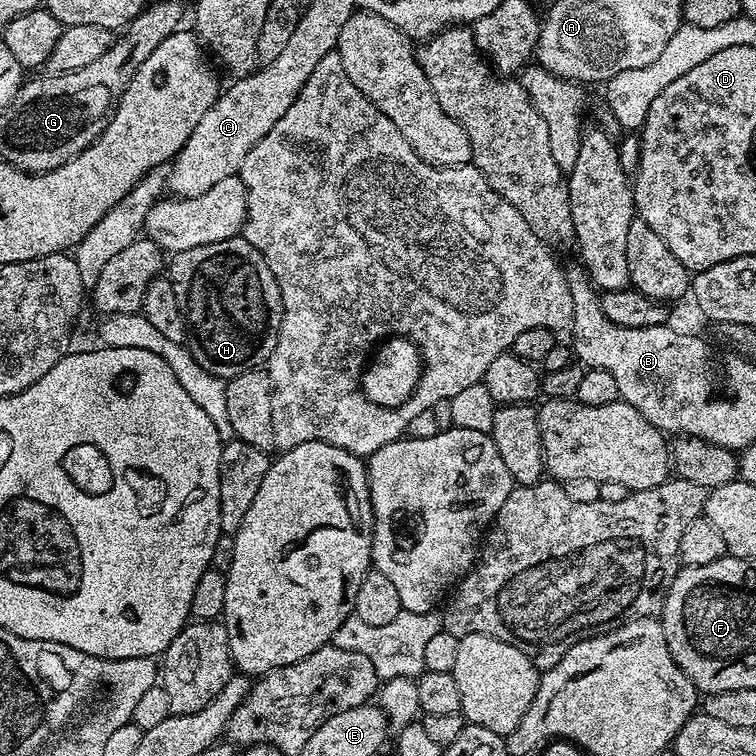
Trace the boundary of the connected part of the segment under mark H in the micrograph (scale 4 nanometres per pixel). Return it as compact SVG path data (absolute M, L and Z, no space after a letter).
M243 235L231 236L229 240L210 242L206 246L194 246L194 250L182 250L175 253L167 265L166 275L168 281L174 286L174 294L182 305L184 320L188 324L186 347L198 362L198 366L202 366L202 370L210 370L210 374L220 376L227 382L238 374L246 374L246 370L264 368L267 365L270 354L274 354L274 342L278 342L278 330L282 326L282 294L278 290L278 282L274 278L274 274L270 274L270 266L266 262L266 258L262 258L262 254L258 250L254 250L254 246L250 246L250 242L246 242Z

